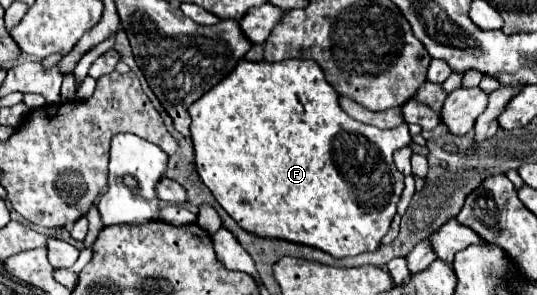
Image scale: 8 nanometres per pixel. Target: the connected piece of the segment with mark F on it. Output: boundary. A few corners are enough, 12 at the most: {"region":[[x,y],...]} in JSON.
{"region":[[241,60],[189,106],[245,232],[379,248],[411,142],[313,60]]}

